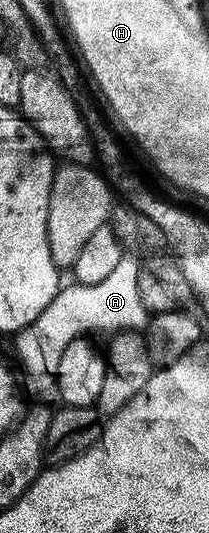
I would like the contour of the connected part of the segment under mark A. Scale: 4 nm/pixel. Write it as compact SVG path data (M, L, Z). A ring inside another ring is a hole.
M132 257L119 261L116 269L111 269L108 277L103 277L95 285L83 285L74 282L73 287L62 286L57 296L35 317L29 327L16 332L17 355L21 358L20 366L33 379L41 379L44 375L52 376L59 365L59 357L63 357L63 349L71 345L71 341L89 337L92 331L132 331L146 326L145 303L141 300L141 279L137 276L137 263Z

